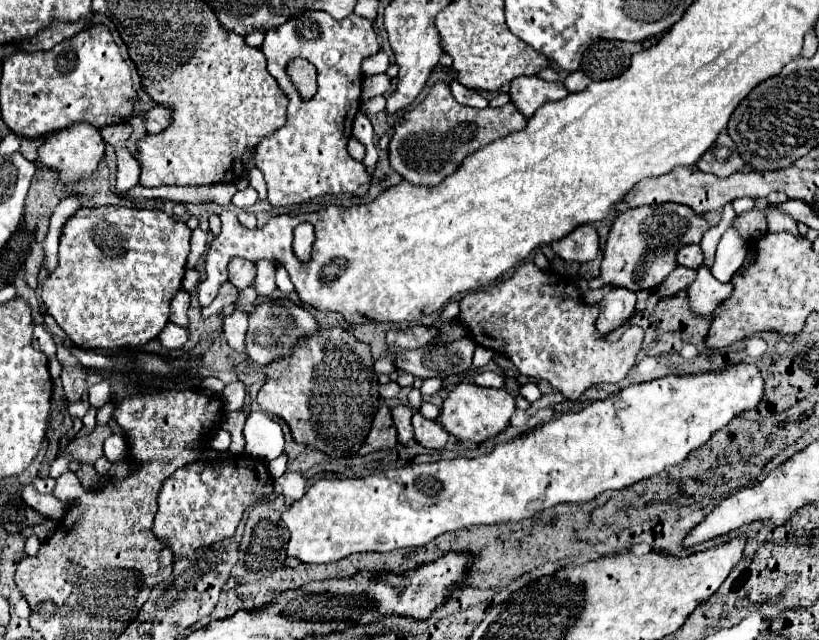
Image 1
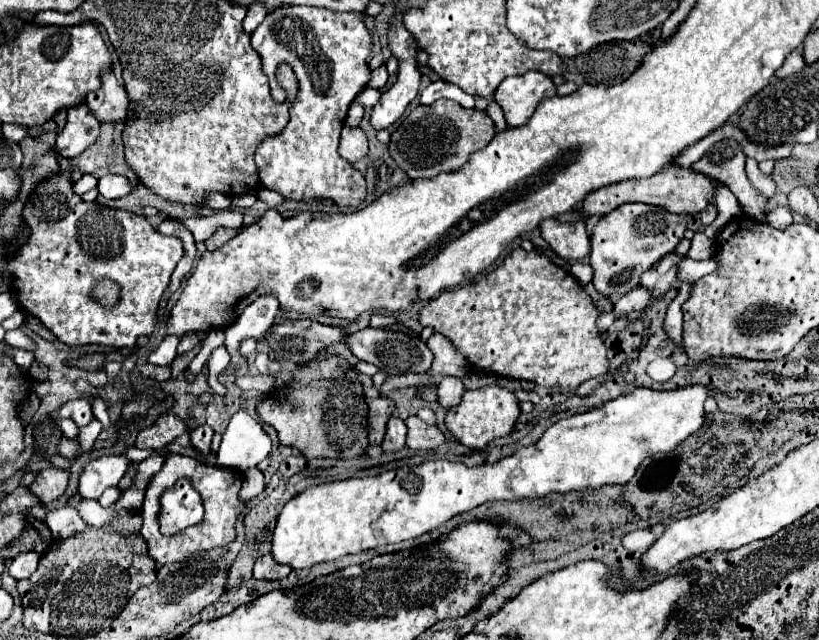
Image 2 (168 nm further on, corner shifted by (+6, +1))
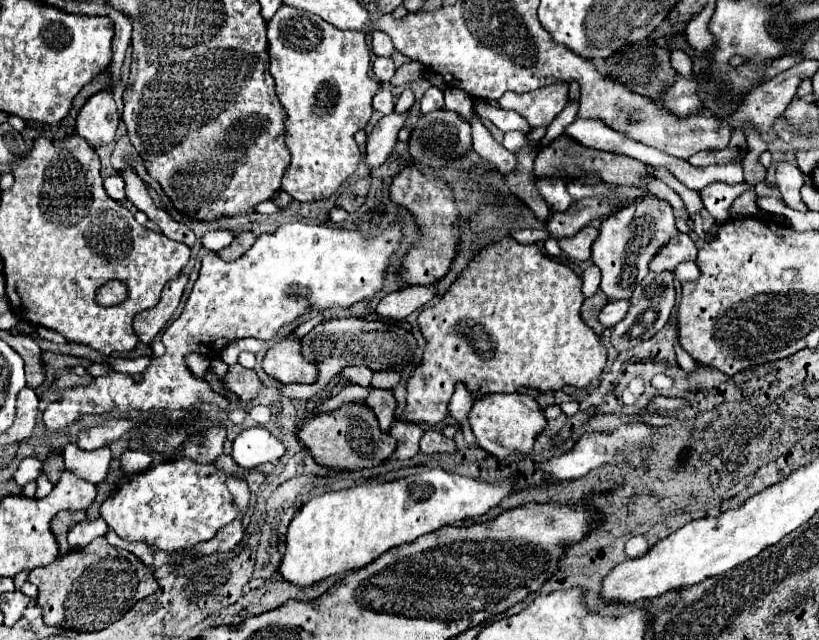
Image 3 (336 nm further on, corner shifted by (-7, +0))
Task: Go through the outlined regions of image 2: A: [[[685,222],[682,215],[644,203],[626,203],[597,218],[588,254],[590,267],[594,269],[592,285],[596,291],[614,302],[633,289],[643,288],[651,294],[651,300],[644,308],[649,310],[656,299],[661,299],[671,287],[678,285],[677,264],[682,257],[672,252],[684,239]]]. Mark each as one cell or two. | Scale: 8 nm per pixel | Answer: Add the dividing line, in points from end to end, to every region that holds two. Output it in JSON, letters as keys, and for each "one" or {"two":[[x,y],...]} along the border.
{"A":{"two":[[671,252],[661,256],[638,278],[638,287]]}}

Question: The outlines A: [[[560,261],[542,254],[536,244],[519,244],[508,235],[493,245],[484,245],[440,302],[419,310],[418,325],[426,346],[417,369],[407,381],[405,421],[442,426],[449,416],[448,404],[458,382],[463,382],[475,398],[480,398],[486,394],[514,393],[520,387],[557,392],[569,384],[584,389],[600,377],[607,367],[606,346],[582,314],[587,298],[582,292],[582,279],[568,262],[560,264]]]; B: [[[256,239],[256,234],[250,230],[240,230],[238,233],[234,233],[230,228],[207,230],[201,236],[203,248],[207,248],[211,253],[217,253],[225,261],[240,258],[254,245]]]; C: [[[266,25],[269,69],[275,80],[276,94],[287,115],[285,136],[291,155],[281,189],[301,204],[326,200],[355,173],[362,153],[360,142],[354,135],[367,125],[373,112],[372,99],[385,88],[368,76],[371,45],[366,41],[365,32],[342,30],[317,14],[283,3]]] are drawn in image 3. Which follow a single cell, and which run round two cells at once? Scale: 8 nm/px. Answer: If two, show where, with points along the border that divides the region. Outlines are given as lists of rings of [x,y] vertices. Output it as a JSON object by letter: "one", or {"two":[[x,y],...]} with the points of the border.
{"A":"one","B":{"two":[[235,233],[231,242],[216,252]]},"C":"one"}

